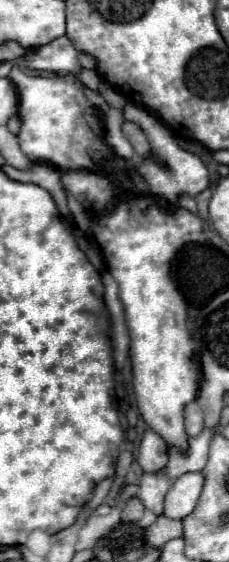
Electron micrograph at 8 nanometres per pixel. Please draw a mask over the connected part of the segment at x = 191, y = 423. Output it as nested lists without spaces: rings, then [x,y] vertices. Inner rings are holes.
[[[196,401],[190,403],[188,409],[186,409],[186,429],[188,429],[188,435],[190,437],[200,435],[202,429],[204,429],[204,417],[202,417],[200,405]]]

